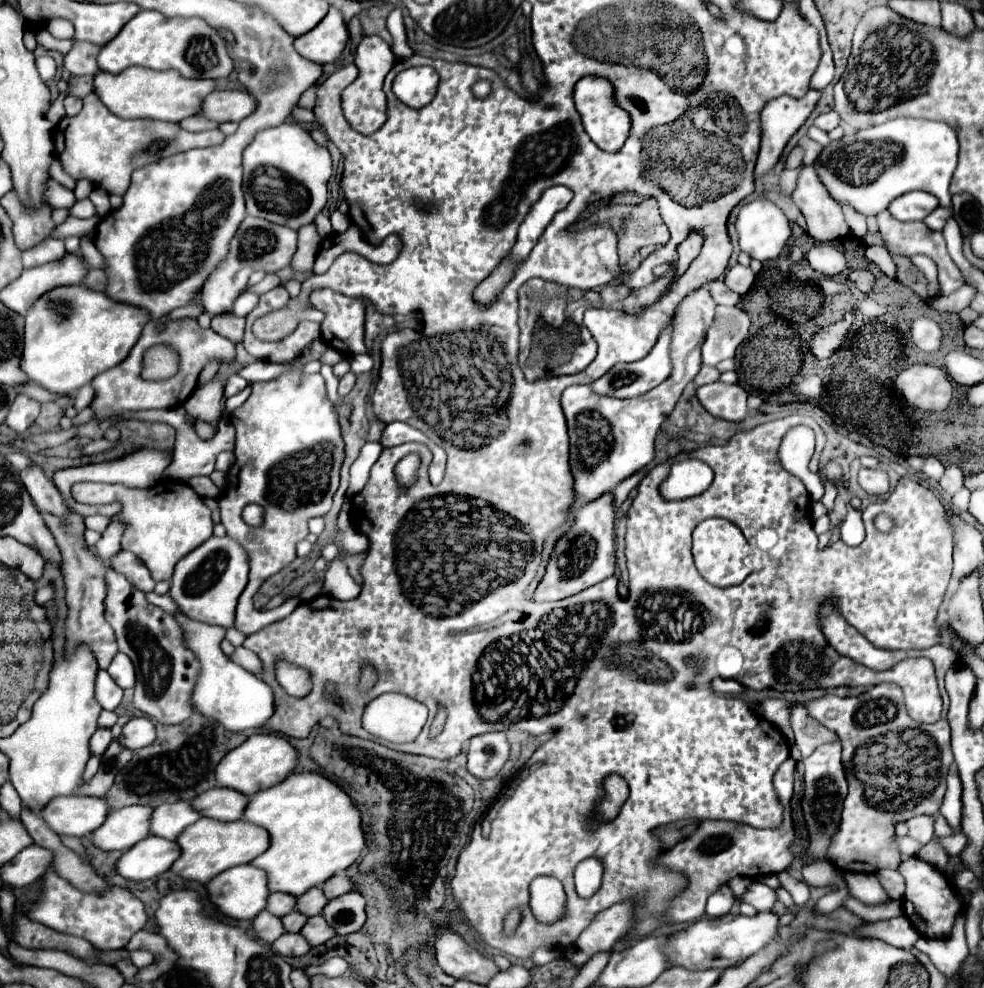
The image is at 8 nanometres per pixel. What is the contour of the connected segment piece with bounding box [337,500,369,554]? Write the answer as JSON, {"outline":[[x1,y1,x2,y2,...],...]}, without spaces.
{"outline":[[347,500,339,512,339,518,337,518,337,532,341,534,341,550,343,550,343,554,367,552,369,540,351,526,349,509,350,501]]}

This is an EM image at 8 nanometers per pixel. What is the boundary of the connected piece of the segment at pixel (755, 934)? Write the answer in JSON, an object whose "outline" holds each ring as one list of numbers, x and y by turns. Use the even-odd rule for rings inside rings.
{"outline":[[757,912,753,918,743,914,727,914,723,918,697,920,683,932,671,934,671,942,663,952,673,960,673,966,685,968,729,968,741,964,779,936,779,916,775,912]]}

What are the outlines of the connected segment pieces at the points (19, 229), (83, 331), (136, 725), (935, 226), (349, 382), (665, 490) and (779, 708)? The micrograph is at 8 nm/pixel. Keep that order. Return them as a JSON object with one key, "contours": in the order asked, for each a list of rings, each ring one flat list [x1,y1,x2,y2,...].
{"contours":[[[9,190,1,198,1,204,13,220,13,234,19,250,29,250,53,234,55,222,51,218,51,206,45,204,41,208,27,208,21,204,15,190]],[[79,284,57,286,37,298,25,316,25,350,23,350,23,372,29,380,55,394,71,394,81,386,89,384,97,374,121,364,135,342,141,336,143,326,149,322,149,312,131,304,117,302,105,294,105,290,91,290]],[[131,718,123,726,123,734,119,736,119,742,131,750,145,748,155,740,155,724,149,718]],[[939,206,935,212,931,212,923,222,931,228,931,230,941,230,947,224,947,218,953,216,953,208,943,208]],[[347,372,341,380,339,380,339,396,347,396,351,392,351,388,355,386,357,376,353,372]],[[685,458,671,467,669,478,660,486,660,494,666,500,683,500,697,496,713,482,713,470,699,458]],[[765,700,763,706,763,718,775,726,781,726,781,732,787,738,789,744,794,744,794,734,789,726,789,702,785,700]]]}

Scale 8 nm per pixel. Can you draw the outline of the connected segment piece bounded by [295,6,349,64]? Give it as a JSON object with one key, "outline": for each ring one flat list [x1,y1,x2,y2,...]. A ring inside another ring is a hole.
{"outline":[[331,6,325,20,321,20,315,30,295,40,295,50,307,60,313,60,317,64,327,64,335,62,341,56,347,38,349,32,343,14]]}

